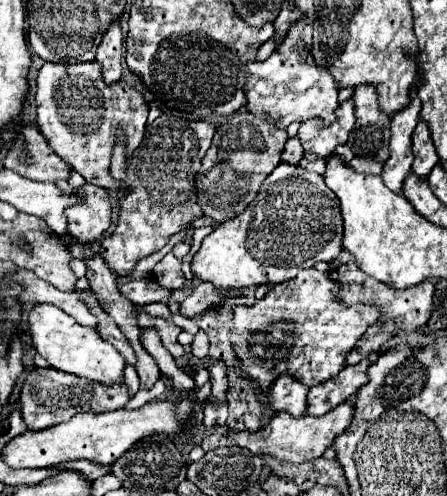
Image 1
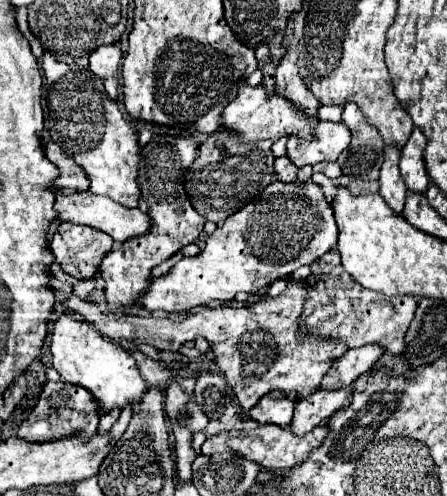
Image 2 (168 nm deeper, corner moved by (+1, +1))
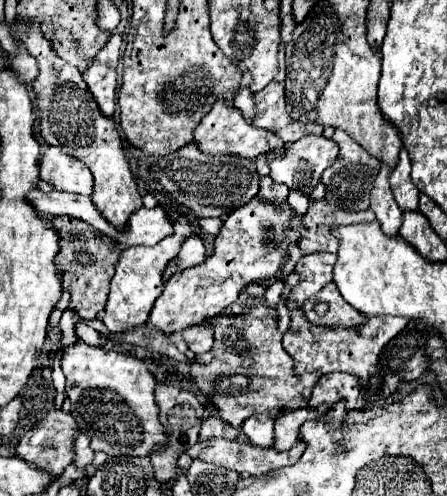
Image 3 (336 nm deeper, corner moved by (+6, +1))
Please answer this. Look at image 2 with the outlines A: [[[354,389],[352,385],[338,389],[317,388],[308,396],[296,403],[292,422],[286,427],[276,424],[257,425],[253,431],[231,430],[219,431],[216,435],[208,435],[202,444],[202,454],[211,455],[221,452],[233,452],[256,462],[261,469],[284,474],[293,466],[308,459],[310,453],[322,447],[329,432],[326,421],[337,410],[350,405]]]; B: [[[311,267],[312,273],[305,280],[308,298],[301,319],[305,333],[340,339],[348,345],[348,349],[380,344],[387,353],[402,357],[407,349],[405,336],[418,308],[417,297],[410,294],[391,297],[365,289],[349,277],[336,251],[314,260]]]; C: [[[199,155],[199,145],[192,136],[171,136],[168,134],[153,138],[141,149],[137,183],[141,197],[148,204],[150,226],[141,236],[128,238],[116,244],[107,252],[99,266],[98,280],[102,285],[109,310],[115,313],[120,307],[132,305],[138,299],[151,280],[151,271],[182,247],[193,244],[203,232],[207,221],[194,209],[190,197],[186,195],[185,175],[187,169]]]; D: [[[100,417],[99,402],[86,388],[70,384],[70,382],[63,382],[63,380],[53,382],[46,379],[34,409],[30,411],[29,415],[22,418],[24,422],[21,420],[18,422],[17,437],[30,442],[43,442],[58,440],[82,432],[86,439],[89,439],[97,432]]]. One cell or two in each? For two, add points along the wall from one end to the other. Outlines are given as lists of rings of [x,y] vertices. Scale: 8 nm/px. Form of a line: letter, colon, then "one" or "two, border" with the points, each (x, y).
A: two, border (325, 422), (320, 422), (303, 434), (295, 432), (289, 424)
B: one
C: one
D: one

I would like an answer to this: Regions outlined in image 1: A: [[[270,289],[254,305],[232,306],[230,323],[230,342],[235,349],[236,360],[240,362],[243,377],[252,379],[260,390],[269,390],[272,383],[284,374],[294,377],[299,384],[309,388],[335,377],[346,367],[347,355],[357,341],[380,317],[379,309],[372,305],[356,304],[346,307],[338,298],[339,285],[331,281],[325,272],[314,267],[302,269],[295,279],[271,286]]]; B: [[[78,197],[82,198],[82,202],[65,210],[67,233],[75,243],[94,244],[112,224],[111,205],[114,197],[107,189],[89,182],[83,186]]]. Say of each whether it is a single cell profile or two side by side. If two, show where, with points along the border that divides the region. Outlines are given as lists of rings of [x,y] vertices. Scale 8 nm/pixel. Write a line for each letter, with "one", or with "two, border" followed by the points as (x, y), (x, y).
A: one
B: one

